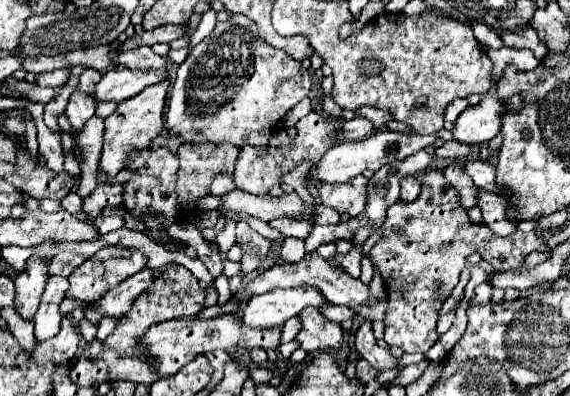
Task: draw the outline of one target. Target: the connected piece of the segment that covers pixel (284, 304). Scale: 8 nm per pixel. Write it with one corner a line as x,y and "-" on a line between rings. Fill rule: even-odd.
296,288
296,290
272,290
260,296
252,296
242,312
242,322
248,326
282,326
288,318
298,316
304,308
322,308
326,298
320,290

